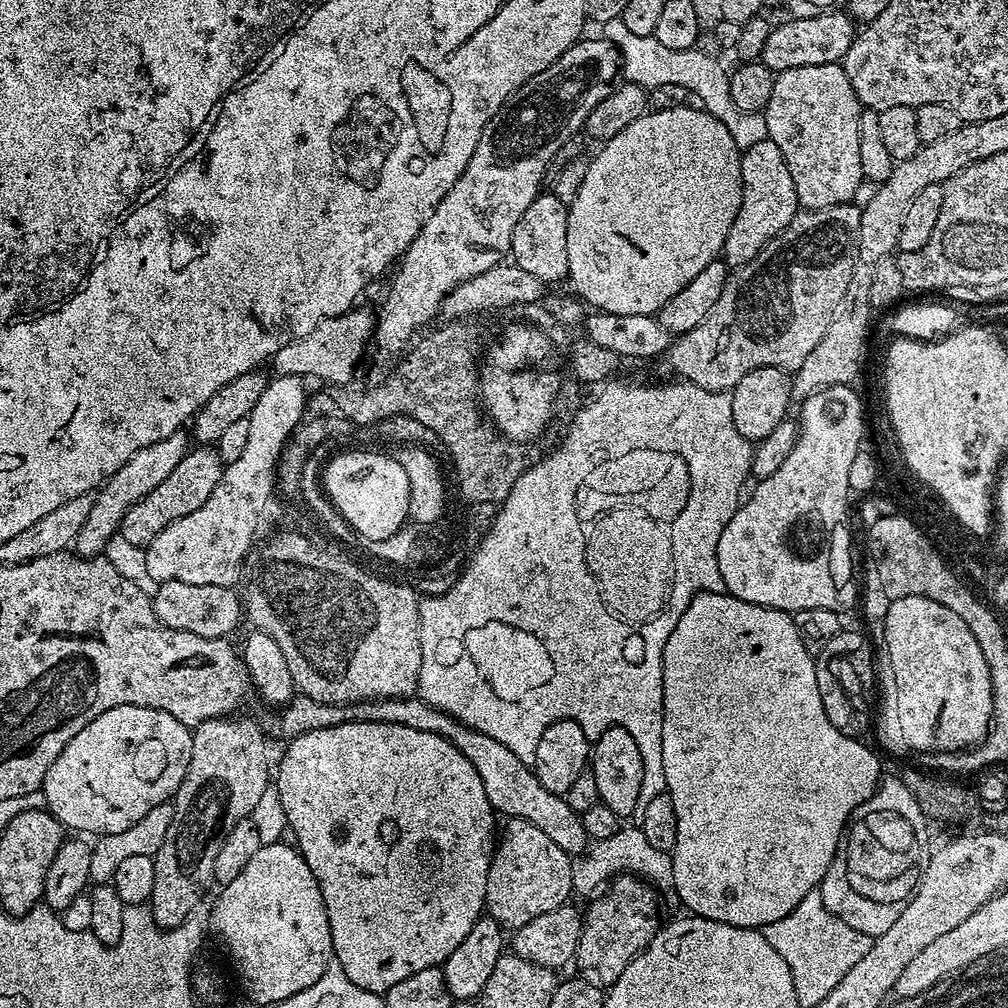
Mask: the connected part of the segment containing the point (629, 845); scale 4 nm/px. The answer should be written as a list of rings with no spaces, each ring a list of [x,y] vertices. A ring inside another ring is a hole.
[[[636,824],[621,825],[618,833],[613,837],[593,841],[582,855],[572,860],[573,893],[577,897],[579,895],[591,897],[621,874],[635,874],[647,878],[661,893],[673,891],[671,853],[655,849]]]

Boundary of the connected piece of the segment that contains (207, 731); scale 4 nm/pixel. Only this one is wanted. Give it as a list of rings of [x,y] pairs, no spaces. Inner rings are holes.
[[[219,716],[216,720],[207,720],[192,729],[190,766],[171,801],[170,830],[166,830],[166,839],[154,857],[154,894],[150,901],[150,911],[159,928],[176,928],[191,917],[188,915],[199,906],[204,891],[213,887],[214,858],[226,836],[240,820],[251,817],[262,790],[270,785],[268,744],[264,741],[263,730],[252,720],[236,719]]]

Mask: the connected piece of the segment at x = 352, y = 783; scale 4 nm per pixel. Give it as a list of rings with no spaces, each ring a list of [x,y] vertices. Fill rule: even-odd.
[[[373,720],[335,724],[333,728],[293,736],[287,744],[288,749],[280,760],[280,769],[277,772],[275,769],[274,772],[274,785],[281,794],[287,831],[296,835],[295,847],[302,854],[306,866],[310,866],[314,878],[318,878],[326,914],[330,918],[332,955],[335,963],[342,966],[345,978],[362,990],[383,994],[390,990],[390,986],[402,982],[402,978],[418,974],[418,970],[443,965],[450,958],[450,954],[458,950],[462,938],[470,934],[474,922],[484,912],[486,878],[494,851],[497,817],[490,806],[490,798],[486,798],[486,789],[482,787],[482,778],[478,778],[478,770],[474,770],[474,766],[450,741],[444,740],[438,734],[410,730],[410,726],[401,724],[379,724]]]

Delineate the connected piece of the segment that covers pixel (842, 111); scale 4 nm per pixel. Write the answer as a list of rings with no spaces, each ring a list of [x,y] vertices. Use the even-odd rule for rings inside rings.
[[[840,64],[798,66],[794,70],[776,73],[776,85],[763,113],[768,139],[782,150],[782,158],[786,158],[786,166],[790,166],[790,178],[794,178],[794,190],[800,199],[801,209],[829,208],[851,204],[857,199],[856,191],[866,180],[858,152],[861,111],[860,99],[854,94],[854,86],[850,86],[850,78],[846,78]]]

